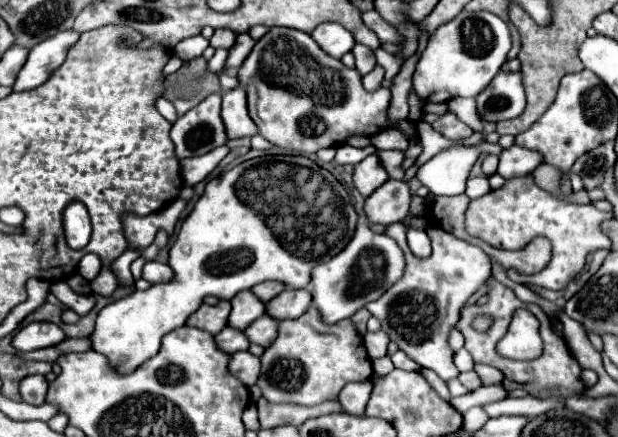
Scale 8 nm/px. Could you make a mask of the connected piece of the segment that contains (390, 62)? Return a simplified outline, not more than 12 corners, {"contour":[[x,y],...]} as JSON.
{"contour":[[378,47],[376,59],[384,67],[386,79],[400,71],[404,59]]}

